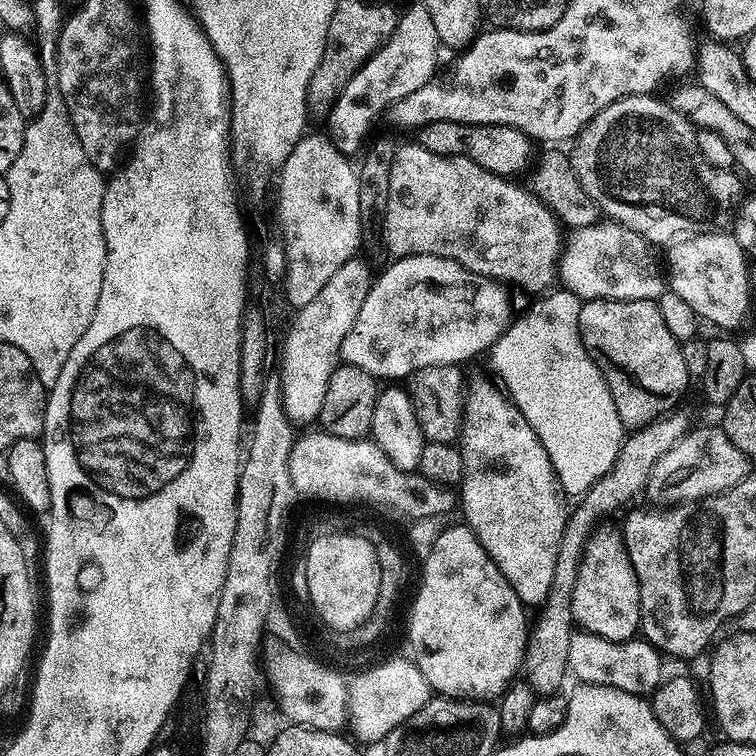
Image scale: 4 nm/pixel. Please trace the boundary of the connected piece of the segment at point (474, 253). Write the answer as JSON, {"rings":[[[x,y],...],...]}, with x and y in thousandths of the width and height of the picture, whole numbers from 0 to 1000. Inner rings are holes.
{"rings":[[[553,188],[530,189],[516,220],[516,262],[508,284],[507,327],[511,333],[513,328],[519,341],[558,336],[589,339],[635,365],[649,365],[663,373],[675,370],[698,386],[718,388],[731,380],[738,365],[743,298],[702,251],[677,242],[683,241],[632,220],[632,214],[622,214],[615,206],[569,204],[569,198]]]}

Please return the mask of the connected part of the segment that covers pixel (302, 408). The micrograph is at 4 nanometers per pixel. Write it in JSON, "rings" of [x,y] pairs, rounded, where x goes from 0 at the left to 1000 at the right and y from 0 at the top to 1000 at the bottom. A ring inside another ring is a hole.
{"rings":[[[476,341],[460,344],[438,364],[431,378],[405,403],[390,409],[392,419],[376,444],[376,472],[370,476],[370,524],[376,528],[376,542],[388,562],[422,557],[426,526],[431,526],[431,511],[451,480],[454,450],[484,399],[484,389],[492,382],[495,360]]]}

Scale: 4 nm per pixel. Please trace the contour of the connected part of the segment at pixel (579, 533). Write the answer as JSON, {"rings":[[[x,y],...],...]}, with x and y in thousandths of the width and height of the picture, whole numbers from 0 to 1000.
{"rings":[[[899,542],[890,544],[888,548],[874,550],[873,554],[866,556],[864,561],[857,561],[853,566],[840,567],[825,582],[820,590],[820,599],[812,611],[812,616],[796,632],[791,632],[780,643],[780,648],[774,651],[771,656],[766,657],[763,672],[758,671],[751,679],[751,689],[743,701],[741,710],[741,721],[738,722],[738,743],[733,743],[733,766],[728,770],[728,780],[722,786],[718,799],[713,800],[714,810],[701,825],[701,835],[698,837],[698,853],[693,861],[693,882],[690,885],[692,898],[704,909],[704,914],[709,917],[710,922],[730,921],[739,917],[746,909],[746,894],[753,893],[751,872],[754,870],[754,844],[759,835],[759,821],[757,819],[757,792],[759,791],[759,770],[765,762],[767,753],[767,738],[772,731],[772,718],[778,714],[784,698],[798,677],[804,677],[812,672],[820,672],[829,664],[835,656],[848,655],[849,647],[857,635],[857,628],[861,619],[868,612],[870,606],[886,594],[903,575],[910,571],[913,560],[907,552],[899,546]]]}

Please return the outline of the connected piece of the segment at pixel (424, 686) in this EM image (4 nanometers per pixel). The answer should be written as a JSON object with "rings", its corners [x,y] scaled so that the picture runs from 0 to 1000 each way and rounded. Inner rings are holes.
{"rings":[[[544,872],[513,873],[499,884],[487,884],[459,901],[459,956],[466,960],[464,972],[478,985],[501,985],[537,950],[553,944],[569,923],[569,911],[558,886]]]}

